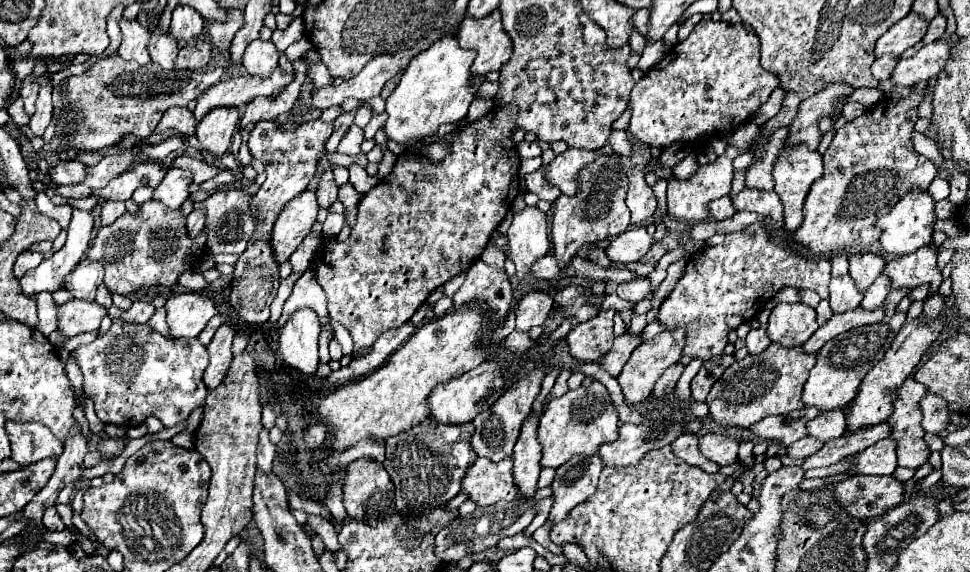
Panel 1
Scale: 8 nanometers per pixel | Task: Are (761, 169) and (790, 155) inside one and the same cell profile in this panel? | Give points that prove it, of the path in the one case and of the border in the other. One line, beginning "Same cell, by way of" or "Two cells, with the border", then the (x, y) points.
Two cells, with the border (773, 189), (774, 181), (772, 176), (772, 170), (774, 169), (774, 164), (778, 159), (780, 150), (785, 145)

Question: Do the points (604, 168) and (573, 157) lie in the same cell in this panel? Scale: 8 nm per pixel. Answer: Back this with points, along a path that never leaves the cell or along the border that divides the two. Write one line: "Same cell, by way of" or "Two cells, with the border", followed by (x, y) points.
Two cells, with the border (562, 194), (566, 196), (576, 195), (579, 192), (580, 172), (592, 162), (600, 159), (601, 155), (614, 153)

